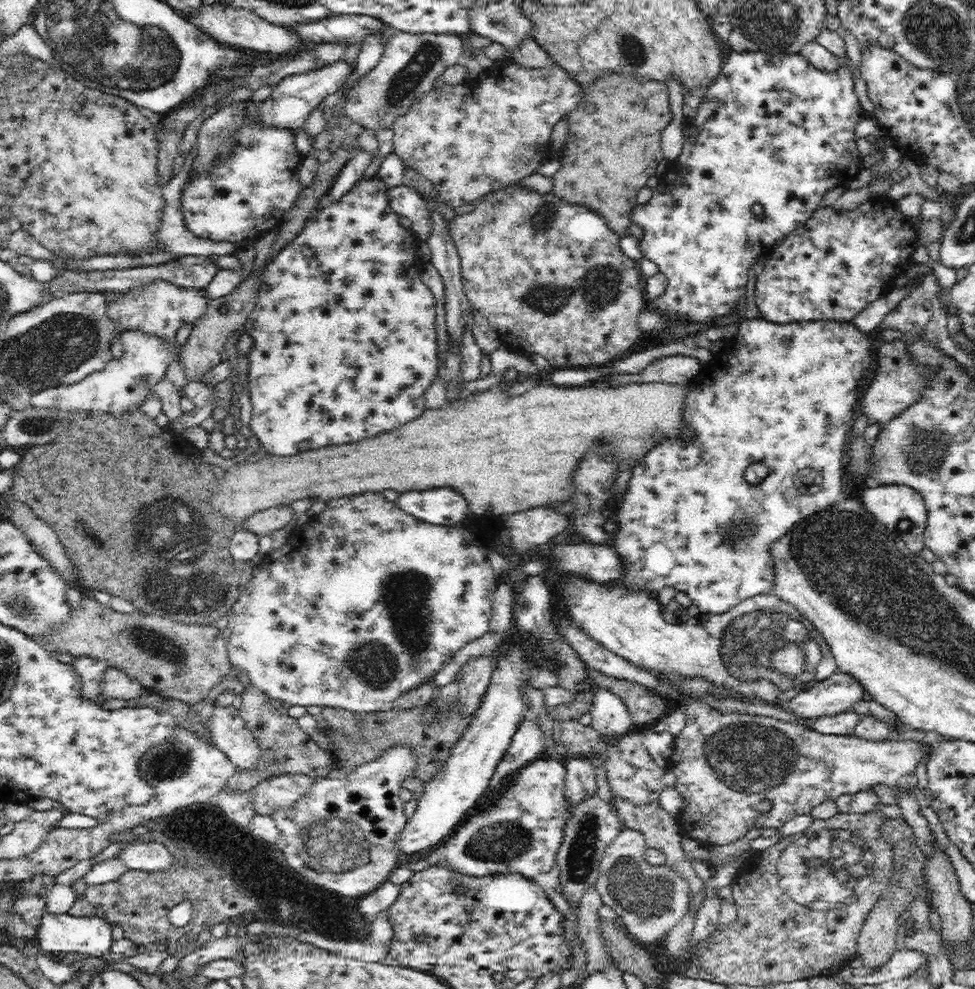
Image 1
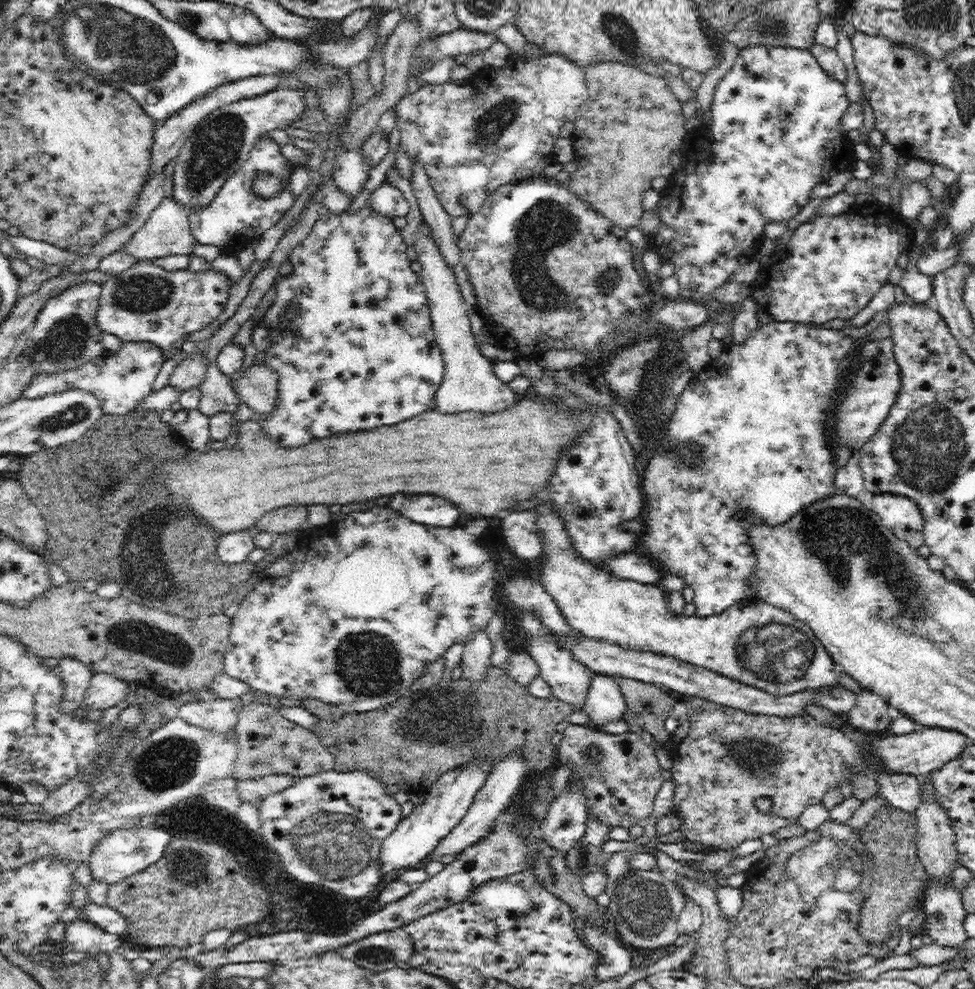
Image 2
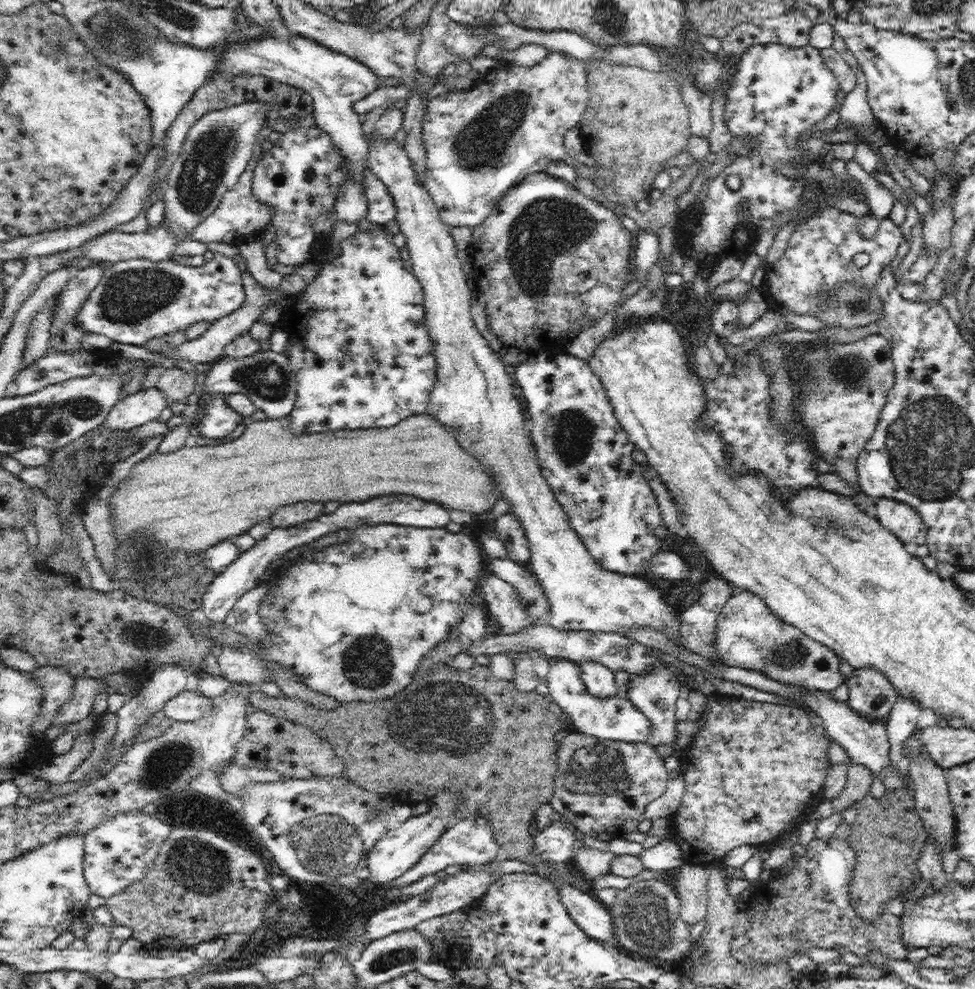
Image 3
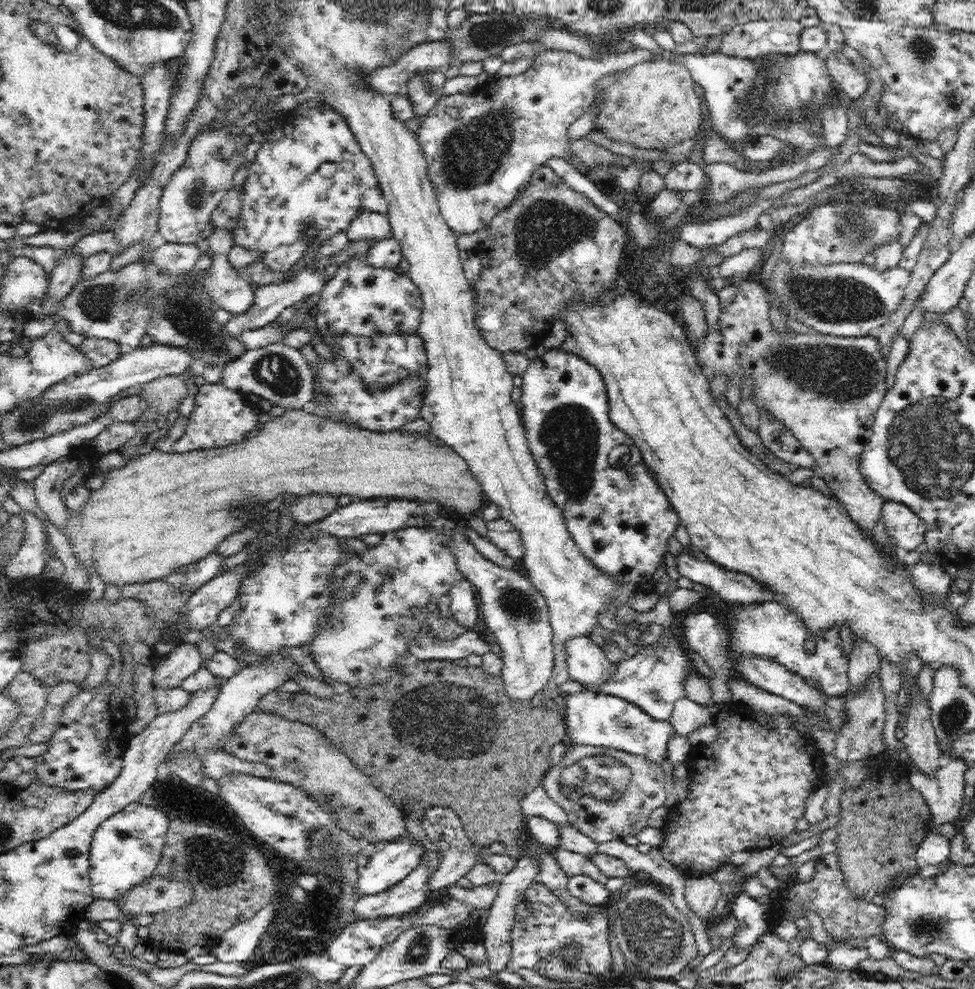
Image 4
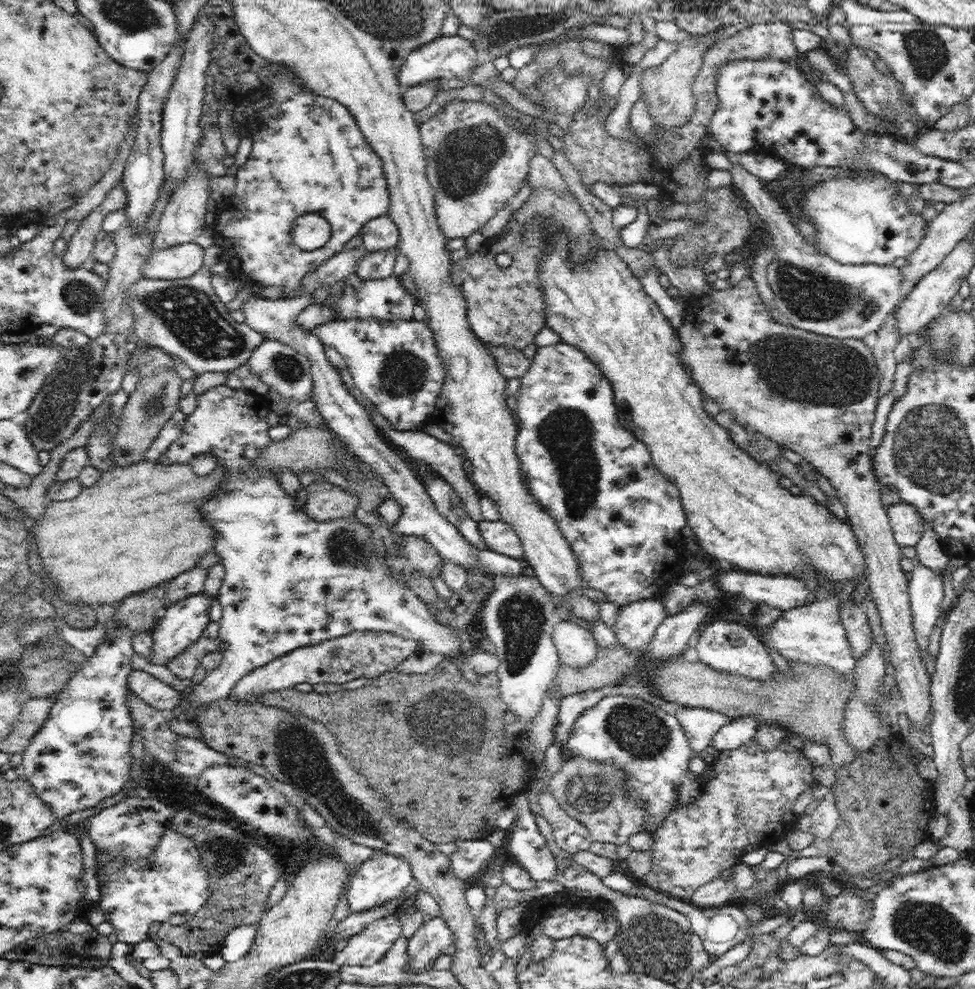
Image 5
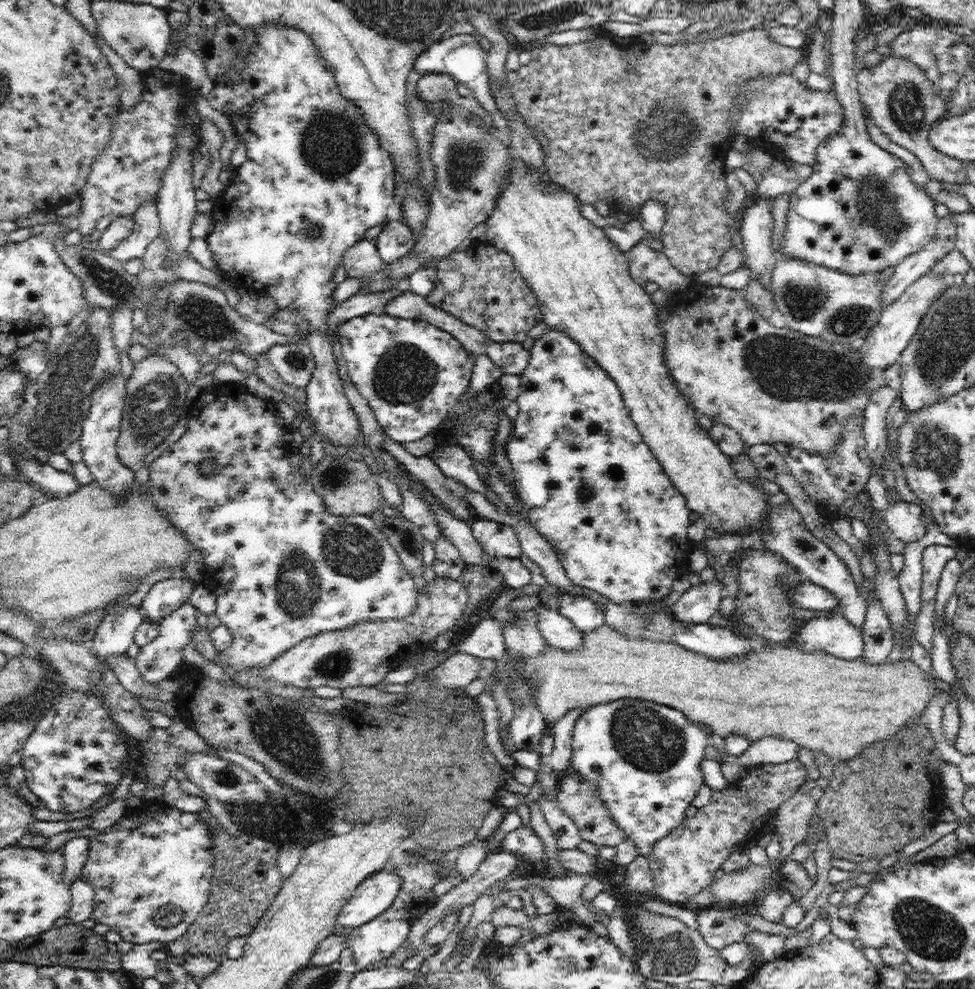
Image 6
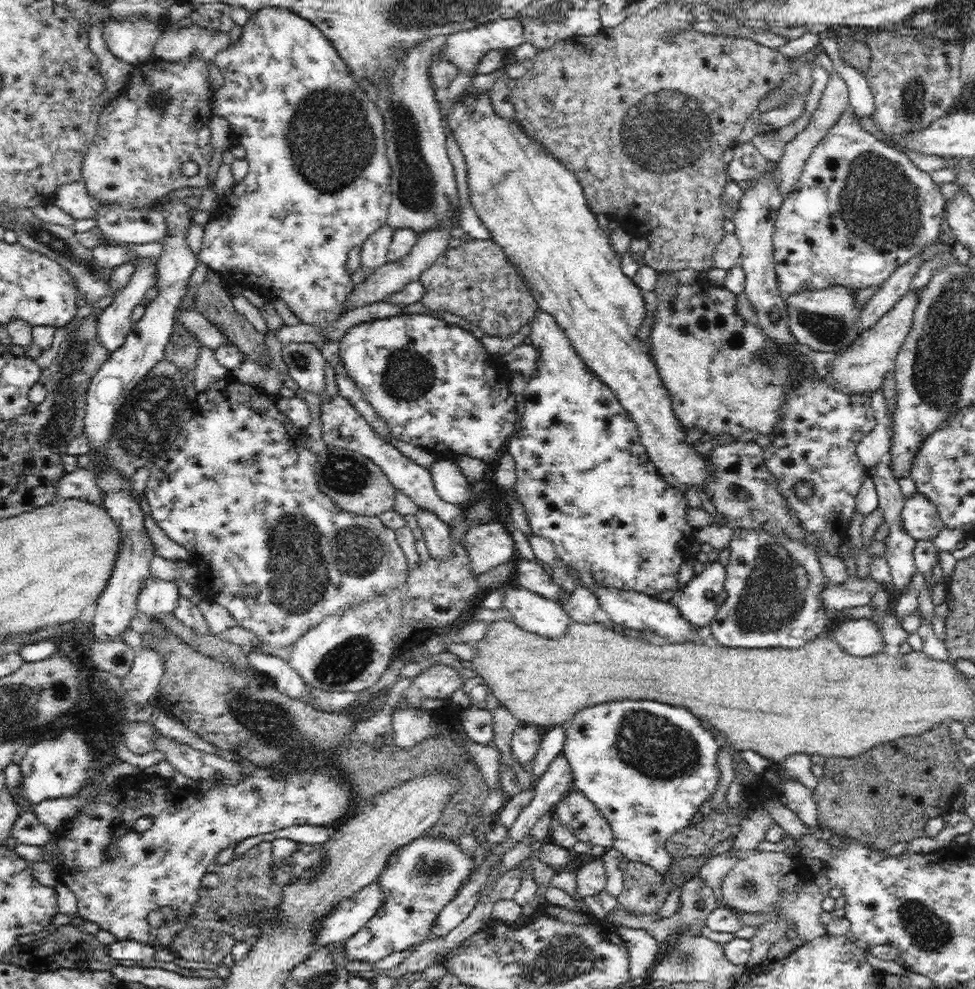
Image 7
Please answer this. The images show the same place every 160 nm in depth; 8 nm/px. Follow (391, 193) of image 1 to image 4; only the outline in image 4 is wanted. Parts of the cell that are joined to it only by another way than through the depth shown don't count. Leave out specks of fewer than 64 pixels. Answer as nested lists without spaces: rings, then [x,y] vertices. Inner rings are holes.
[[[326,102],[301,112],[291,110],[282,115],[277,119],[274,128],[268,128],[264,132],[264,140],[259,144],[254,161],[248,166],[246,182],[240,188],[241,206],[235,228],[231,232],[234,245],[256,254],[257,261],[270,271],[287,272],[308,252],[309,244],[305,244],[299,236],[302,222],[311,222],[318,226],[320,234],[314,246],[319,252],[334,236],[347,234],[353,220],[362,215],[362,212],[387,213],[387,203],[384,201],[372,161],[362,150],[346,119]],[[330,162],[336,164],[336,172],[332,178],[324,178],[320,174],[320,168]]]

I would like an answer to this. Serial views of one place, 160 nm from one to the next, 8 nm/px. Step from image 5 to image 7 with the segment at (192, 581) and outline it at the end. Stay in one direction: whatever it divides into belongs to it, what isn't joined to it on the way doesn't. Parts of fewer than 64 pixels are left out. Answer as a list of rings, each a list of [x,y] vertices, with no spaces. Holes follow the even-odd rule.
[[[148,575],[136,598],[136,610],[148,619],[156,619],[160,613],[171,612],[176,606],[179,590],[174,581]]]

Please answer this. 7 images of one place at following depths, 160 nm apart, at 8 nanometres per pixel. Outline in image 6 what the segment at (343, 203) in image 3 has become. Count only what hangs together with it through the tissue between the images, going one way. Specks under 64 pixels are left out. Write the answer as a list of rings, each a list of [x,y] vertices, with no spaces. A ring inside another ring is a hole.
[[[398,219],[390,221],[377,240],[383,261],[390,264],[412,250],[416,245],[416,234],[406,222]]]

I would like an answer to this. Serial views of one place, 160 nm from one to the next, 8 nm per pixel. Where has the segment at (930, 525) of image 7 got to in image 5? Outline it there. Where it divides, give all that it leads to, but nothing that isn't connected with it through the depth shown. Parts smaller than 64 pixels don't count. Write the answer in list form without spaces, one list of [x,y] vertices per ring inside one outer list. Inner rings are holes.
[[[902,502],[887,508],[893,539],[900,547],[915,546],[922,534],[924,518],[910,503]]]

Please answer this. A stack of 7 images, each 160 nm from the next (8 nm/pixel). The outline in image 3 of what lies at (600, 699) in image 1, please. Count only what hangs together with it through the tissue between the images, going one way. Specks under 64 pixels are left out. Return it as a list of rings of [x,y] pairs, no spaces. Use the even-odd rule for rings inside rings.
[[[585,659],[574,663],[579,670],[580,681],[589,694],[594,696],[614,696],[615,672],[612,668],[594,659]]]

